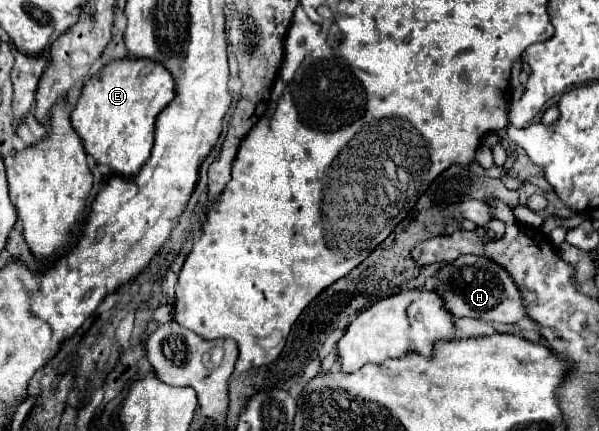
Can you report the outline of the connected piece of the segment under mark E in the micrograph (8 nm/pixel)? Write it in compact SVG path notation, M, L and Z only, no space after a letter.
M122 58L108 62L86 86L72 110L72 128L98 164L108 164L122 176L136 174L148 160L154 144L156 116L176 96L174 78L150 58Z

